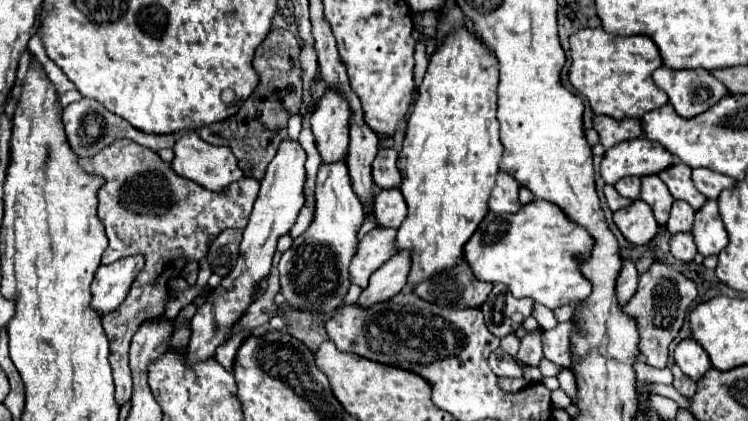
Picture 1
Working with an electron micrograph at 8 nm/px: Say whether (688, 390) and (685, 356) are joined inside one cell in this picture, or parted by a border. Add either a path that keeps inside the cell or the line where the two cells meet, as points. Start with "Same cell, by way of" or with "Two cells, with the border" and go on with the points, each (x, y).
Two cells, with the border (676, 364), (680, 367), (680, 370), (682, 370), (682, 372), (686, 376), (688, 376), (690, 380), (693, 380), (697, 383)

